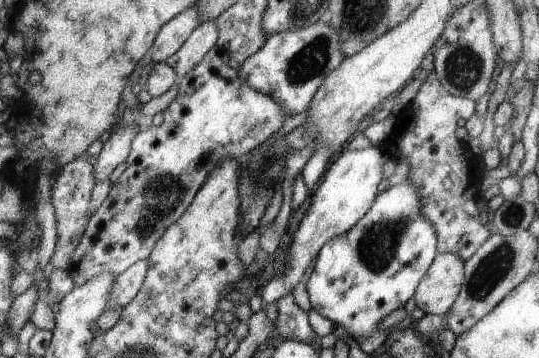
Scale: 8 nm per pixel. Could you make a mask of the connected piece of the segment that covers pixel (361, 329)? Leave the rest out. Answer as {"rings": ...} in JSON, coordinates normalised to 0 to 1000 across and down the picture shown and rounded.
{"rings":[[[750,506],[705,536],[686,592],[664,617],[644,651],[614,665],[594,696],[583,754],[571,777],[568,810],[577,860],[590,877],[618,899],[629,930],[649,933],[653,944],[683,944],[703,916],[705,894],[727,872],[750,858],[750,849],[770,827],[772,799],[792,765],[816,707],[813,648],[801,620],[779,598],[779,547],[764,514]]]}

